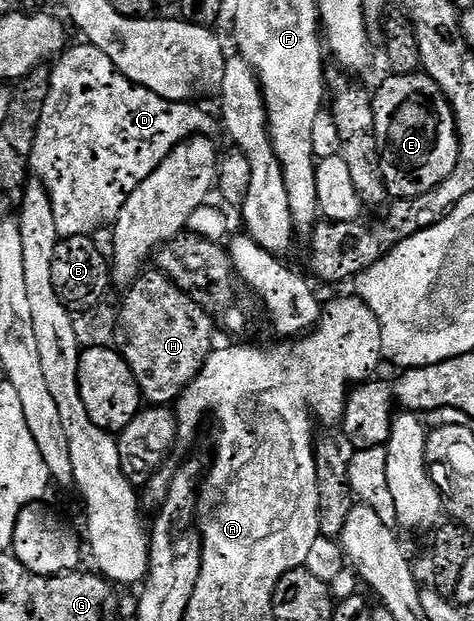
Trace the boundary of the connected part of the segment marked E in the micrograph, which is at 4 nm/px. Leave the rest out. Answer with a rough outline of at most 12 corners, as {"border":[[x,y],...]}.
{"border":[[391,73],[372,94],[391,199],[456,168],[458,125],[436,80]]}

